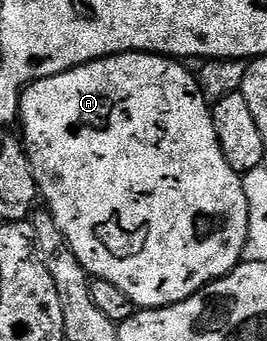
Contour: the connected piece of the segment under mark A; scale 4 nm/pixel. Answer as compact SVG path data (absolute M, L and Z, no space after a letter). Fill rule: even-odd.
M123 52L91 60L50 78L33 80L20 94L18 124L24 127L22 143L34 170L43 203L51 212L54 222L58 222L58 230L62 230L70 250L74 250L78 262L82 262L89 277L114 282L114 286L118 286L118 290L122 290L122 294L126 294L126 298L130 298L137 309L165 308L190 298L241 263L244 248L250 243L246 190L242 190L241 173L234 171L230 162L226 162L218 134L214 134L212 109L195 75L191 71L188 73L180 64L183 63L179 59L157 56L155 52Z

